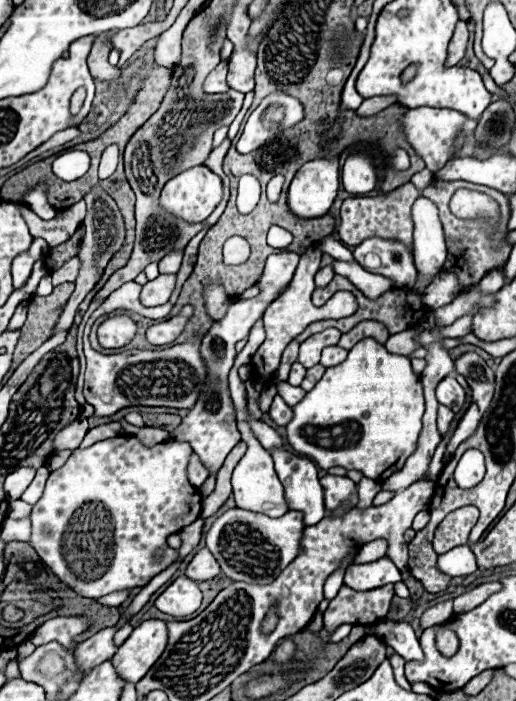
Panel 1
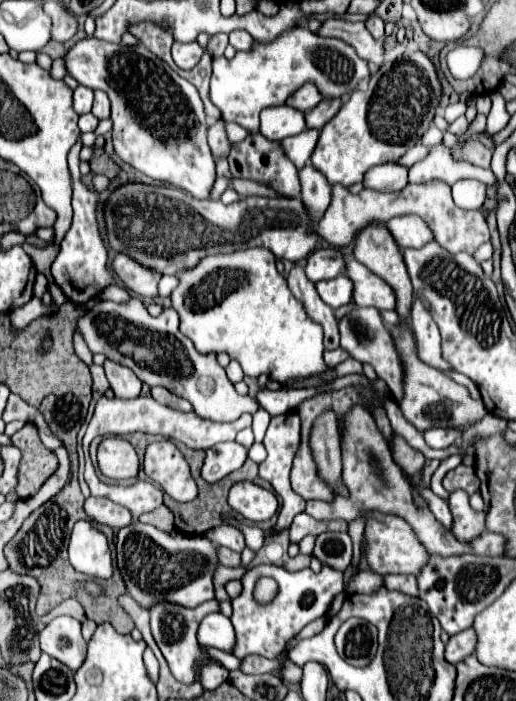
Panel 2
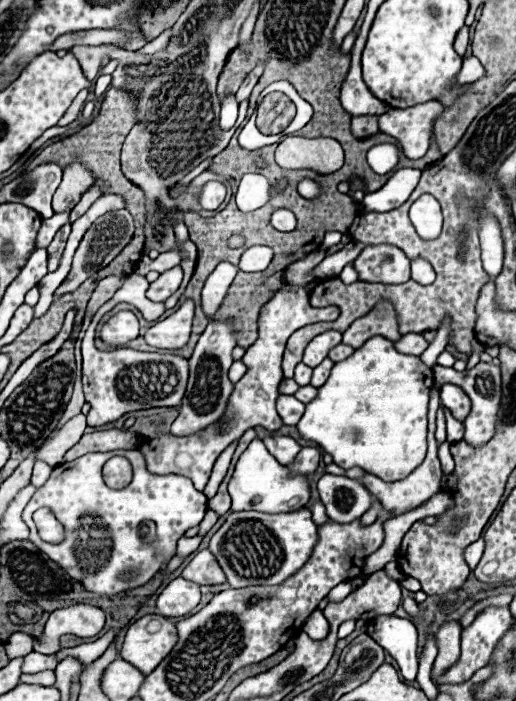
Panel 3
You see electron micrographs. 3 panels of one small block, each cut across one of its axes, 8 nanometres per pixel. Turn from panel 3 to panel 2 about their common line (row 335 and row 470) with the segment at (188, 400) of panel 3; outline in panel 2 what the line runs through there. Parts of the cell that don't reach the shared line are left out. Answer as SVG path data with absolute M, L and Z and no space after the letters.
M238 442L216 444L206 450L206 460L202 466L202 478L206 482L218 482L232 470L238 470L248 458L248 448Z

